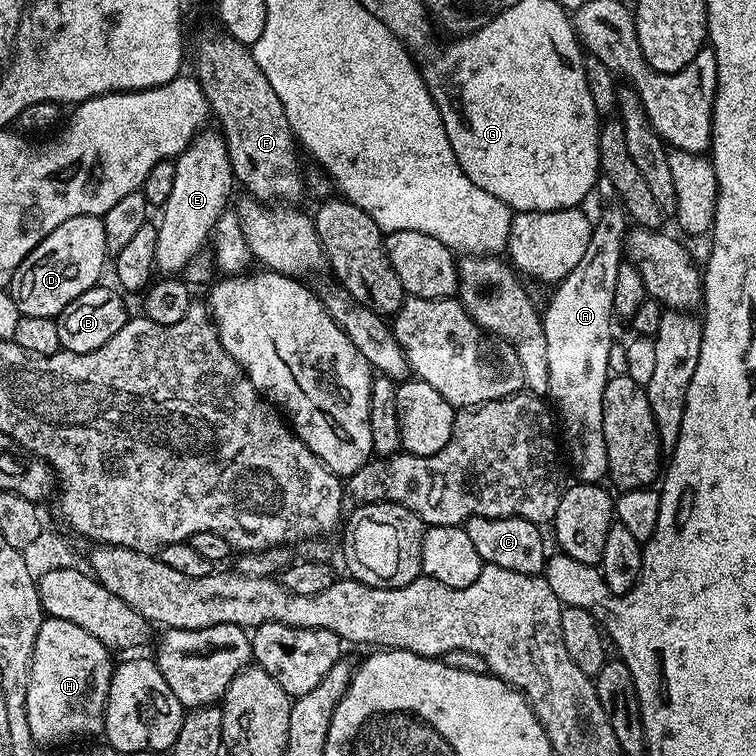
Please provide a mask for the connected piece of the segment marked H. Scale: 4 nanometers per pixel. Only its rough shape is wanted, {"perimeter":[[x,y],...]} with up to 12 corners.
{"perimeter":[[38,630],[26,690],[37,745],[103,733],[110,649]]}

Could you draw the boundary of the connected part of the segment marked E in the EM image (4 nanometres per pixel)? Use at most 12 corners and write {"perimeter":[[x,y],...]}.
{"perimeter":[[192,137],[156,229],[156,266],[185,269],[225,215],[227,139]]}

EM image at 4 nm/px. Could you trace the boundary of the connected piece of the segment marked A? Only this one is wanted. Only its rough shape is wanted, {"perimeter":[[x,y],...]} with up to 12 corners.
{"perimeter":[[626,213],[595,217],[543,313],[575,479],[608,476],[604,388]]}

